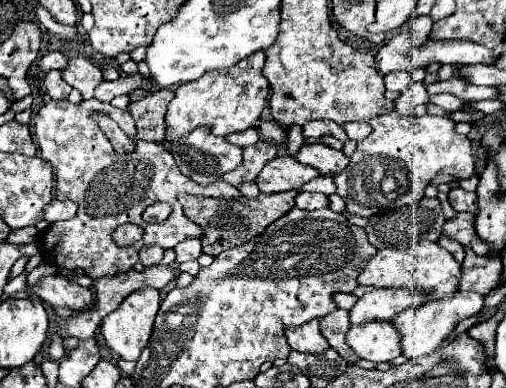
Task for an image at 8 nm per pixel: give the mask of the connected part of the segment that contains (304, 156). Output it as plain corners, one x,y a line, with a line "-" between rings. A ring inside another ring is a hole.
303,145
301,151
295,155
295,159
315,167
319,175
331,175
331,177
343,171
349,163
349,157
345,157
343,151
337,151
327,145

